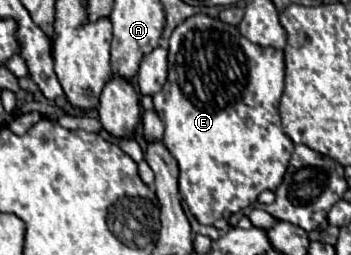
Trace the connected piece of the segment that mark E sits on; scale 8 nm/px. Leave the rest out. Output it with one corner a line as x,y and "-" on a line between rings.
190,17
174,29
168,51
168,81
152,97
154,111
164,121
164,145
180,167
180,193
190,213
202,225
214,225
218,219
242,211
256,197
282,183
294,143
282,133
278,103
284,89
284,59
278,49
262,49
238,33
234,25
226,25
214,17

